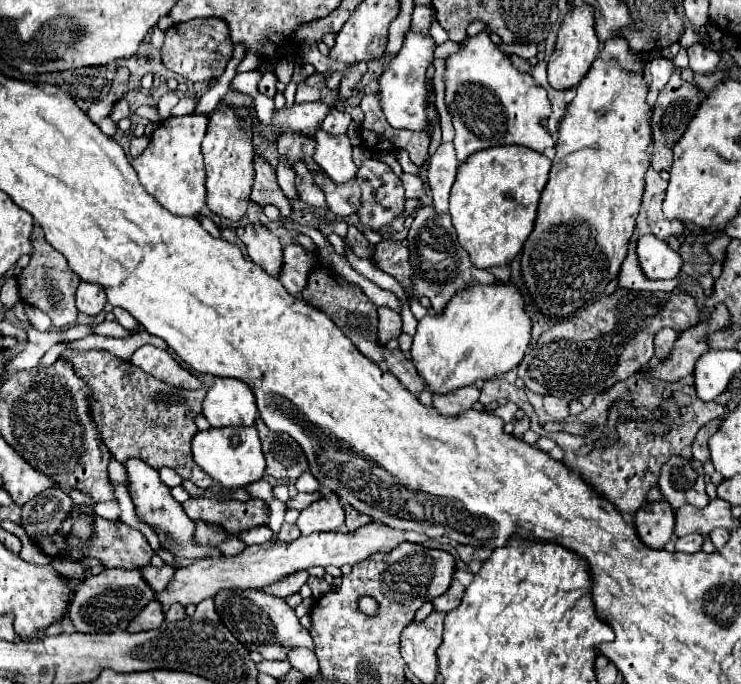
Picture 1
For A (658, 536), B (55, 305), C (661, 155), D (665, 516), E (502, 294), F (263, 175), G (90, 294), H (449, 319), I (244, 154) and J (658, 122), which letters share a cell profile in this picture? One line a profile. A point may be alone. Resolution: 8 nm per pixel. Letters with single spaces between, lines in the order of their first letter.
A D
B
C J
E H
F
G
I

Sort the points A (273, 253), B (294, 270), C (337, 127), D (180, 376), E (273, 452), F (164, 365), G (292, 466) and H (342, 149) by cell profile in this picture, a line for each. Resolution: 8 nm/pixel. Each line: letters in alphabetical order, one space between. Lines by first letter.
A
B
C
D F
E G
H

